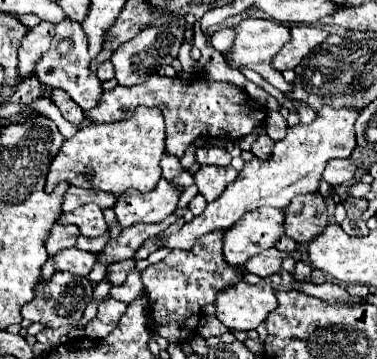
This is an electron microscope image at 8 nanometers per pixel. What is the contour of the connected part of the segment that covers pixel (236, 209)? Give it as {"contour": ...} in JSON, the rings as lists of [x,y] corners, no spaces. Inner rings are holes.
{"contour":[[[325,106],[313,124],[297,124],[293,128],[287,128],[287,136],[275,144],[273,154],[269,160],[253,158],[251,162],[245,162],[245,168],[239,172],[237,180],[227,186],[227,190],[219,196],[219,200],[207,204],[203,214],[195,216],[191,222],[187,222],[179,232],[169,234],[165,238],[157,240],[159,248],[179,248],[179,250],[191,250],[195,240],[201,238],[207,232],[213,230],[229,230],[243,214],[257,210],[261,206],[273,206],[273,208],[287,208],[291,198],[307,192],[319,190],[319,180],[323,174],[325,164],[331,158],[349,158],[355,148],[355,130],[353,124],[357,120],[361,110],[353,108],[331,108]]]}

